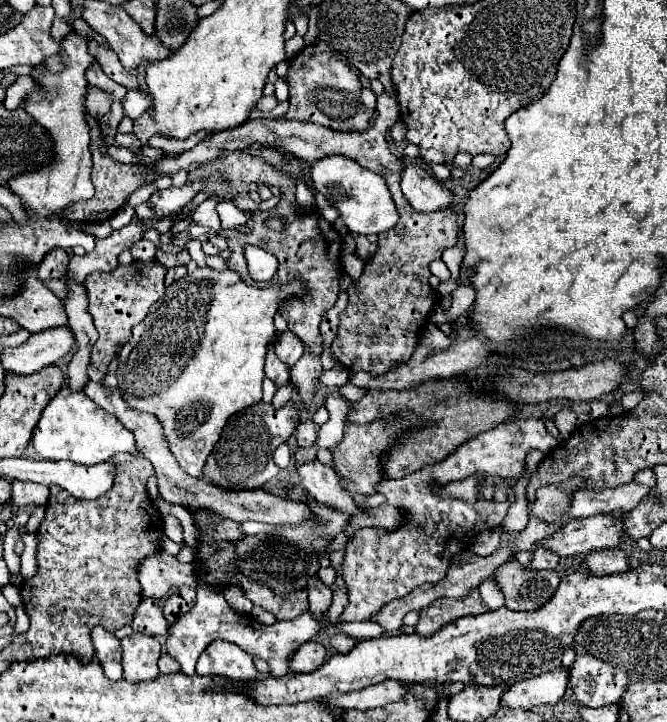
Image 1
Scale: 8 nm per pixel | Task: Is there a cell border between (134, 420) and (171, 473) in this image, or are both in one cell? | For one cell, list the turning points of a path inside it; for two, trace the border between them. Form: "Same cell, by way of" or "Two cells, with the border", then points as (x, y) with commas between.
Same cell, by way of (154, 444)

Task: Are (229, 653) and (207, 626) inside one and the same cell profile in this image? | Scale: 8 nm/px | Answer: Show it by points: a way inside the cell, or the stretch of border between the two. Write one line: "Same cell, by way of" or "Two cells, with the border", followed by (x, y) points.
Two cells, with the border (198, 659), (204, 652), (204, 649), (208, 648), (208, 645), (219, 640), (235, 643), (242, 651), (245, 651), (253, 658)

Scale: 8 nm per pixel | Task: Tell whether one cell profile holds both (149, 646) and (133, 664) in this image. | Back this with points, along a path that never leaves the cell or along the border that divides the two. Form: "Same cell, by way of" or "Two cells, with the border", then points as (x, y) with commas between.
Same cell, by way of (135, 649)

